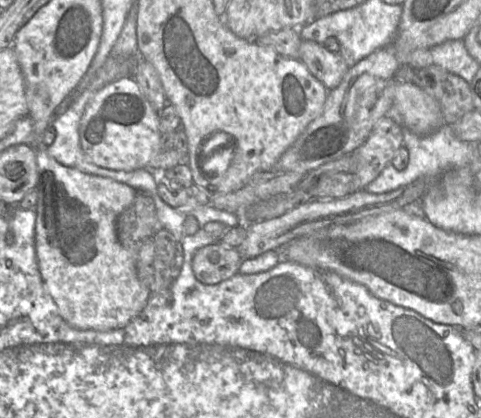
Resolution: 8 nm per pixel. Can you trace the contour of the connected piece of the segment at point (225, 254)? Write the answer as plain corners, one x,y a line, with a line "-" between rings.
215,243
195,252
192,269
198,281
214,285
236,275
242,262
243,257
236,248

